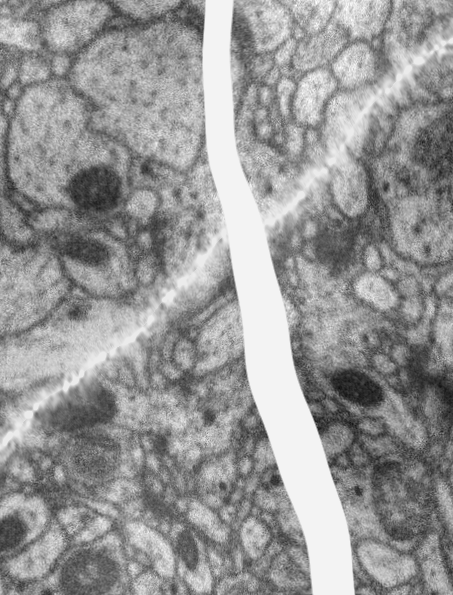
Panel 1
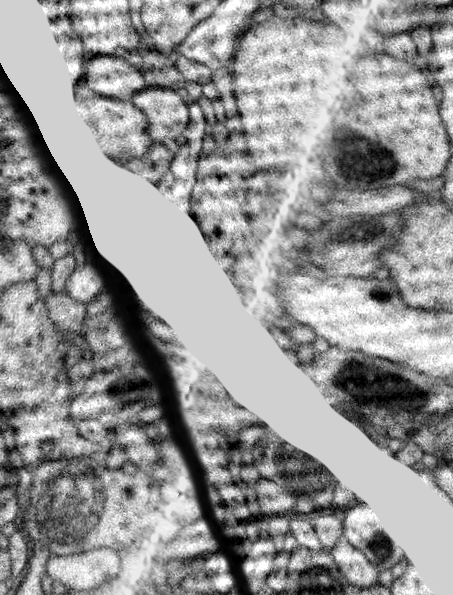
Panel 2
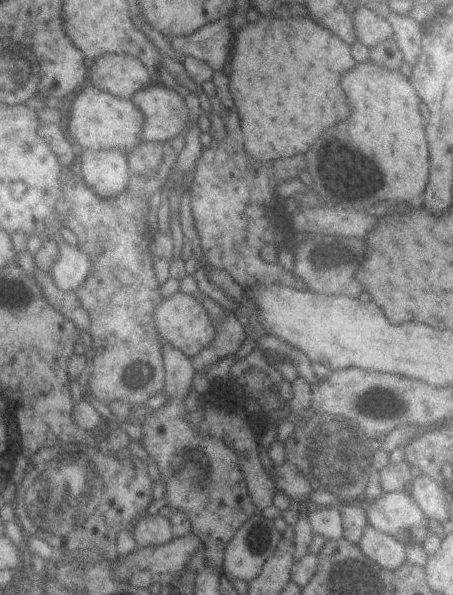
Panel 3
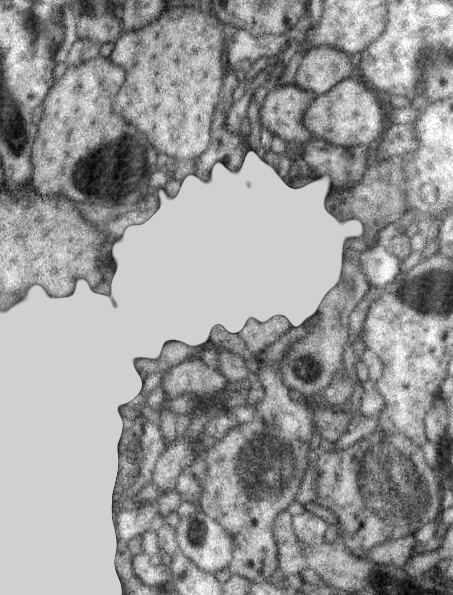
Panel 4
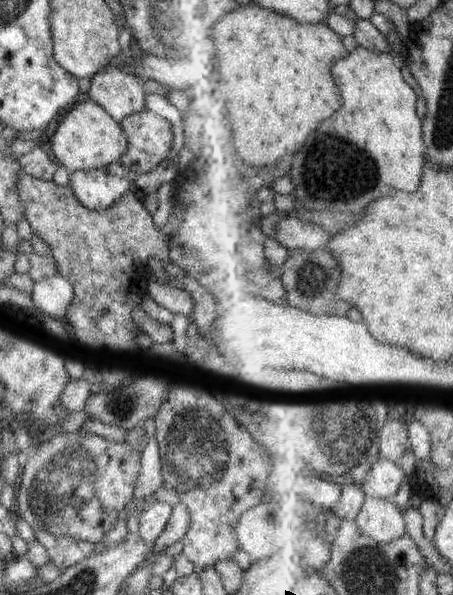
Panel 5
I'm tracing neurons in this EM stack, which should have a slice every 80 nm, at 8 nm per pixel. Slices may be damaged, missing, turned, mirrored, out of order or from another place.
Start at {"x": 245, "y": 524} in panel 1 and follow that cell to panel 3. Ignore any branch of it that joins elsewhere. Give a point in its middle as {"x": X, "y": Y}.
{"x": 148, "y": 531}

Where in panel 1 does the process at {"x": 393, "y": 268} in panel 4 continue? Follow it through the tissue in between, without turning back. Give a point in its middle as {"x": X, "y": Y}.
{"x": 373, "y": 289}

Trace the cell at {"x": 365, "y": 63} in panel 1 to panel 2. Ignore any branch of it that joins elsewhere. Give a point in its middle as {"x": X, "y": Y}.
{"x": 116, "y": 79}

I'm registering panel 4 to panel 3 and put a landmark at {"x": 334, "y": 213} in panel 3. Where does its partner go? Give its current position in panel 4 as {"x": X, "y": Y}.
{"x": 122, "y": 216}

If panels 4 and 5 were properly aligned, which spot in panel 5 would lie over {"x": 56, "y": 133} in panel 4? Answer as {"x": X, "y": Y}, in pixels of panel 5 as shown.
{"x": 401, "y": 133}

